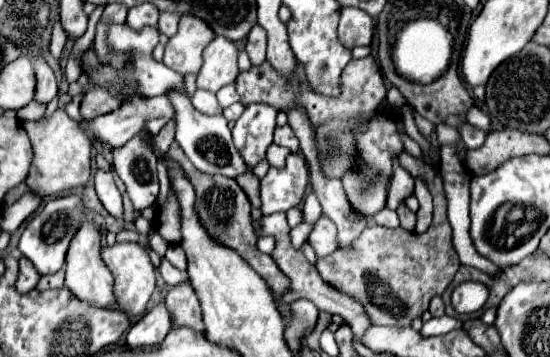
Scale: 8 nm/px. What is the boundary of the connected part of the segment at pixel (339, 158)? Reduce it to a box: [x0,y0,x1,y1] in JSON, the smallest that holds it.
[236,56,386,180]

